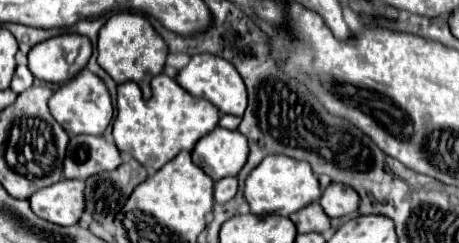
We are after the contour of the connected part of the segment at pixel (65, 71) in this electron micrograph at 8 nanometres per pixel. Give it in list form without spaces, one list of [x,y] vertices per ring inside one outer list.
[[[60,34],[36,44],[28,52],[28,70],[54,84],[64,84],[72,80],[92,56],[92,44],[80,34]]]

